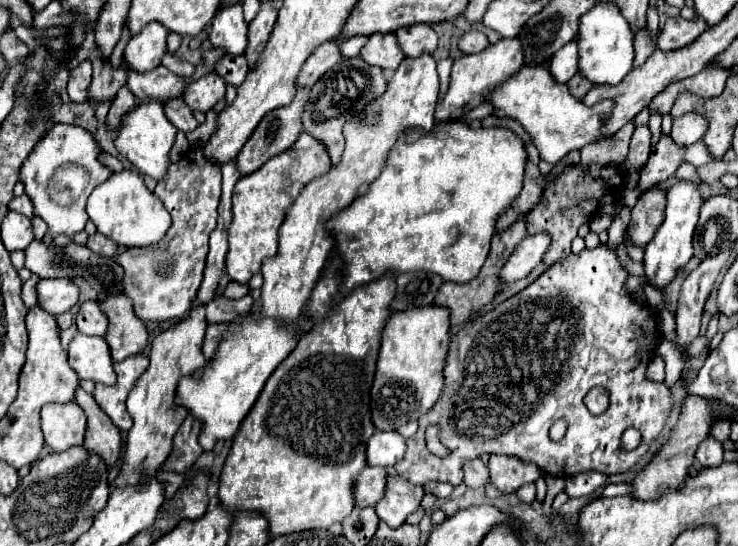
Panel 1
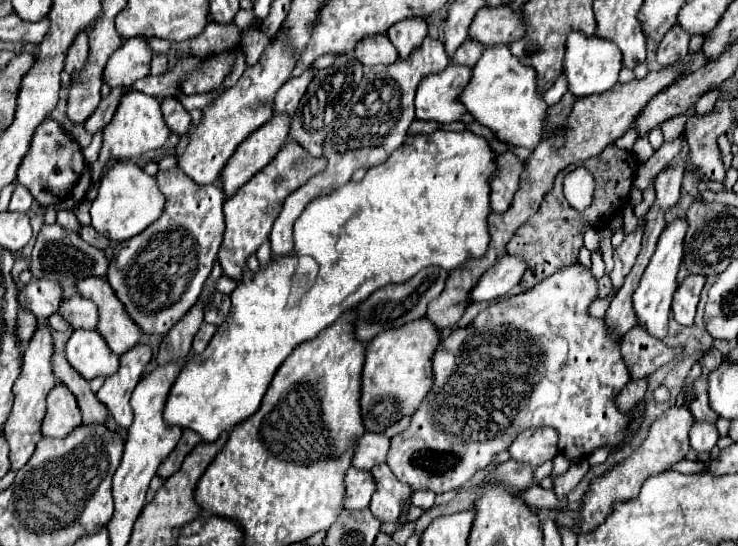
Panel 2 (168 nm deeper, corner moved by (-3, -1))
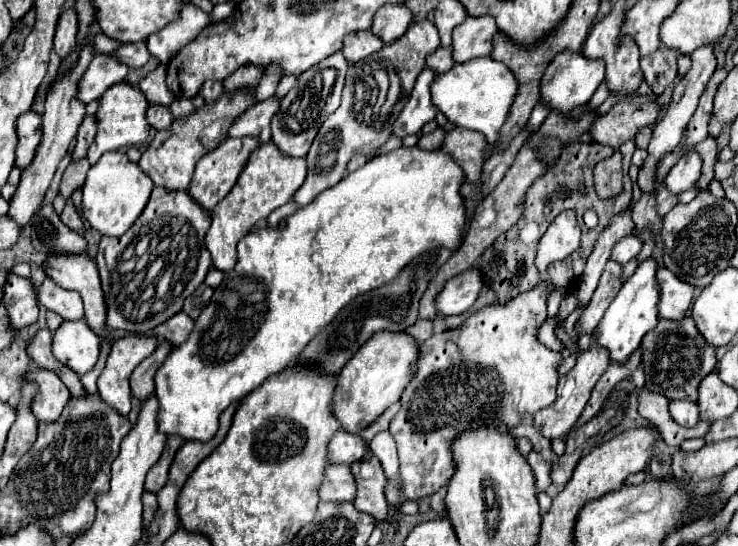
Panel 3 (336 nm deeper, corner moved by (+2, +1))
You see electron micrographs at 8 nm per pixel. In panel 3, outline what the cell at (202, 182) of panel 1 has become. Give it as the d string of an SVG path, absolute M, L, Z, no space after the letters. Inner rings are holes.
M154 187L144 213L120 237L102 237L96 265L108 307L108 327L128 333L150 333L182 311L186 297L204 281L212 261L204 245L210 213L188 191Z

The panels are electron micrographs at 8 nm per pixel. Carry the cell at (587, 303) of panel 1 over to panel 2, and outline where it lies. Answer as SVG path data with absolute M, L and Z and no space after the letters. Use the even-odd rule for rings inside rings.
M579 263L577 265L569 265L569 267L561 267L557 273L553 273L547 279L543 279L541 283L537 283L531 291L525 291L525 293L519 293L515 297L509 297L509 299L503 299L503 301L497 301L497 303L489 305L485 311L481 311L477 315L477 319L473 319L473 323L469 327L457 329L449 337L445 337L441 341L441 345L437 347L437 351L433 353L433 387L431 387L431 391L421 401L417 411L411 415L411 425L403 433L391 437L387 465L397 475L397 479L407 483L413 491L425 491L425 489L435 491L435 493L453 491L453 489L461 487L465 481L469 481L475 475L475 471L485 469L491 463L493 455L509 449L509 445L515 441L515 437L519 433L523 433L525 429L529 429L529 427L555 427L559 431L559 451L563 451L567 455L567 459L571 459L571 461L581 461L581 459L589 457L595 449L605 447L605 445L611 445L611 449L615 451L619 445L629 441L633 435L627 435L627 425L637 417L637 413L641 411L641 407L645 407L645 403L641 401L633 409L631 415L621 413L617 409L617 405L615 405L617 393L627 385L627 381L631 377L629 377L627 367L623 365L623 357L619 353L619 341L613 341L609 337L609 333L605 333L605 321L603 319L595 319L595 317L591 317L587 313L587 307L595 299L597 299L597 281L593 279L589 269L581 267ZM507 329L519 333L521 349L507 349L507 339L509 339L507 337Z

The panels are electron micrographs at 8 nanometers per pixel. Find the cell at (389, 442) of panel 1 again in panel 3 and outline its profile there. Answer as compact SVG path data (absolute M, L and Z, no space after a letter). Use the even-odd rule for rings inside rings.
M342 429L332 437L328 451L330 451L330 463L352 465L352 463L364 459L364 455L368 451L368 443L360 435L352 435Z

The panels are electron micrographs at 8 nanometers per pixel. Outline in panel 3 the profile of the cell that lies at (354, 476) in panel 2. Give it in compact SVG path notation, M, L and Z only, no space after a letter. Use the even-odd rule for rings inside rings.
M330 465L326 469L320 487L320 499L332 503L344 503L352 501L354 497L356 497L356 479L352 475L352 469L348 465Z

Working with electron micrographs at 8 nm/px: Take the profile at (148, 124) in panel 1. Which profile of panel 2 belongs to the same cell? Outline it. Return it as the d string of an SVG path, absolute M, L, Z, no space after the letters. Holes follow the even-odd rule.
M129 89L123 93L119 107L115 111L113 121L103 129L103 147L99 153L99 159L89 165L91 171L91 181L97 183L101 177L103 167L107 165L109 159L131 159L135 155L143 155L147 151L157 151L165 145L169 137L169 129L163 121L163 113L159 107L159 101L155 97L149 97L141 91Z

